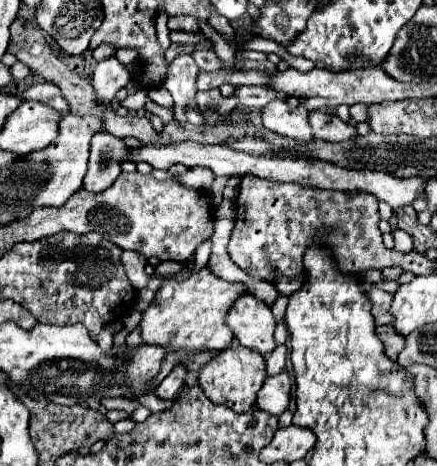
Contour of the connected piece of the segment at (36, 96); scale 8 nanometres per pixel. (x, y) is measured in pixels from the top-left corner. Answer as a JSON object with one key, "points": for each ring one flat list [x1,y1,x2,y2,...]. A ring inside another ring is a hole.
{"points":[[38,82,38,84,30,86,28,90,16,94,16,96,24,98,24,100,46,102,46,104,50,104,52,108,56,108,56,110,60,110,60,112,62,112,62,110,68,112,68,102,64,100,64,96,60,96,60,88,56,86,56,84,52,84,52,82]]}

